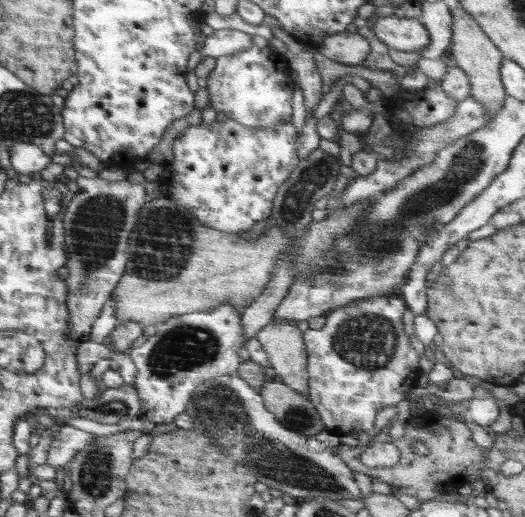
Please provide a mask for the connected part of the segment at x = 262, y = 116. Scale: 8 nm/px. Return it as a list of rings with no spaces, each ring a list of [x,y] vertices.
[[[253,45],[246,50],[220,57],[206,78],[209,106],[218,116],[236,120],[247,128],[269,128],[292,120],[295,78],[291,78],[288,55]]]

